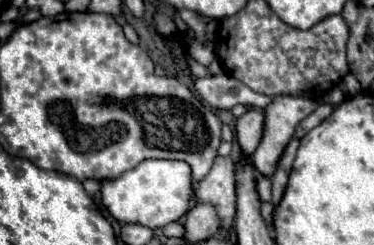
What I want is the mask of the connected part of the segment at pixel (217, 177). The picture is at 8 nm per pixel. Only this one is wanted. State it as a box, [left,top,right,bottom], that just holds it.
[195,157,235,227]

